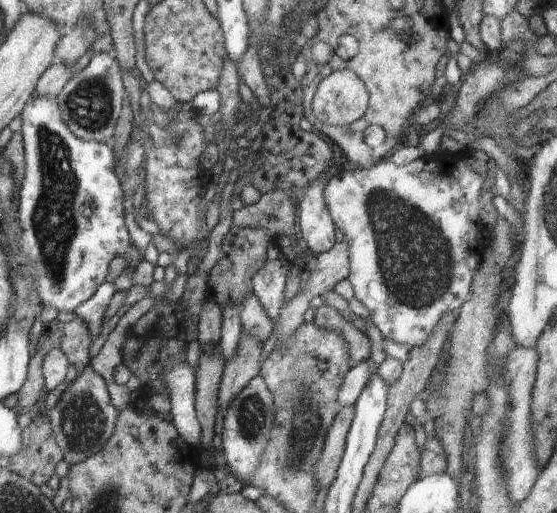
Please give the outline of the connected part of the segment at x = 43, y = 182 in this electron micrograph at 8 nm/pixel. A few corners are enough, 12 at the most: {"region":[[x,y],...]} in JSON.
{"region":[[21,115],[20,251],[70,313],[131,245],[108,143]]}

